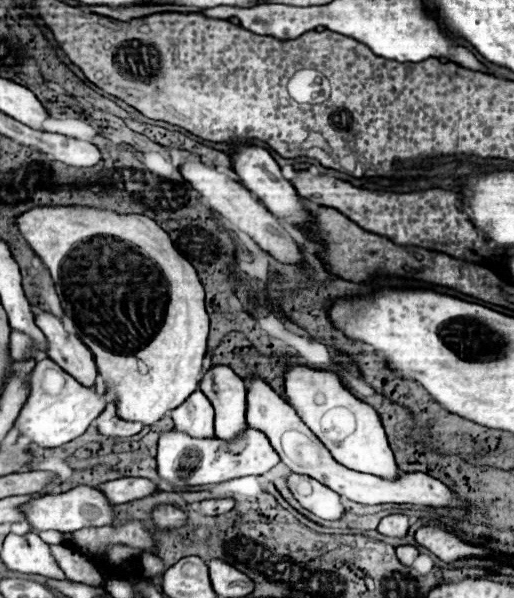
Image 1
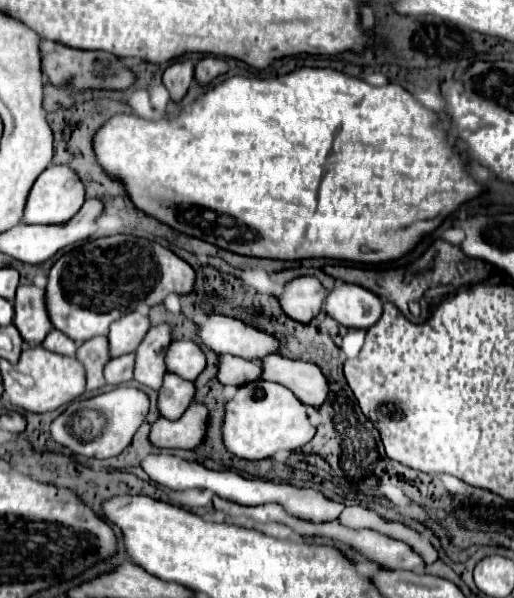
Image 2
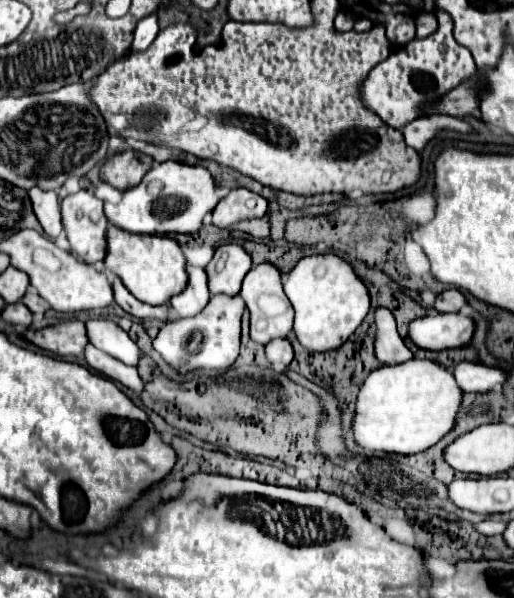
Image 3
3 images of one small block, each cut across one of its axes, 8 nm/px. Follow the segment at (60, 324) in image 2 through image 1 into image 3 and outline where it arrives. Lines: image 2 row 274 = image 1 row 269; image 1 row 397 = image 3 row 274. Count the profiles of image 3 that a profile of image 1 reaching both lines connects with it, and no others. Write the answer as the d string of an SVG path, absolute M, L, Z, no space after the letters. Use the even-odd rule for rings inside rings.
M116 226L108 228L108 254L104 264L110 272L114 272L124 286L142 302L146 304L166 304L172 296L180 294L186 288L188 272L186 272L186 258L180 244L172 240L164 240L162 236L140 236L120 230Z

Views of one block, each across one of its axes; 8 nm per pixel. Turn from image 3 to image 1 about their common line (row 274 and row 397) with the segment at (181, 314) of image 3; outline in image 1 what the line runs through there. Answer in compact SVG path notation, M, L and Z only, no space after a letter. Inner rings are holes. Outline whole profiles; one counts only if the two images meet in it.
M196 390L188 400L172 410L174 428L194 434L194 436L214 436L214 410L208 398Z

